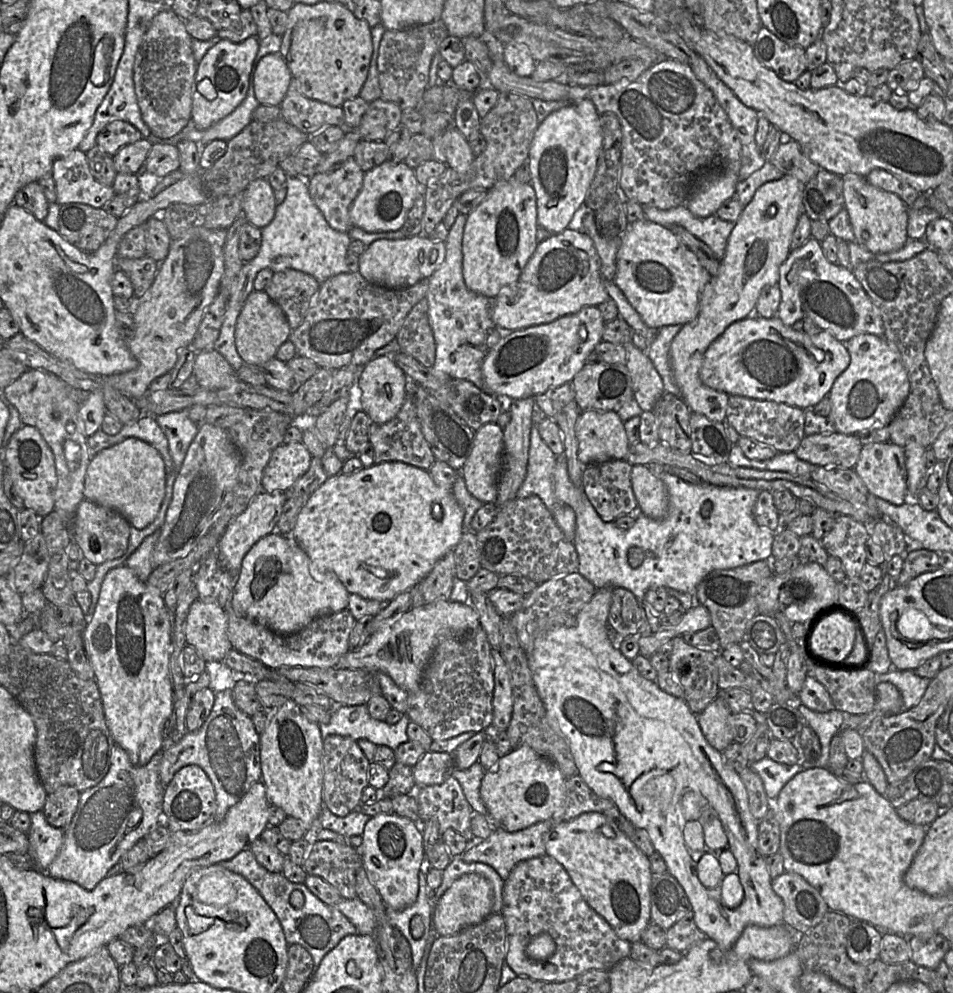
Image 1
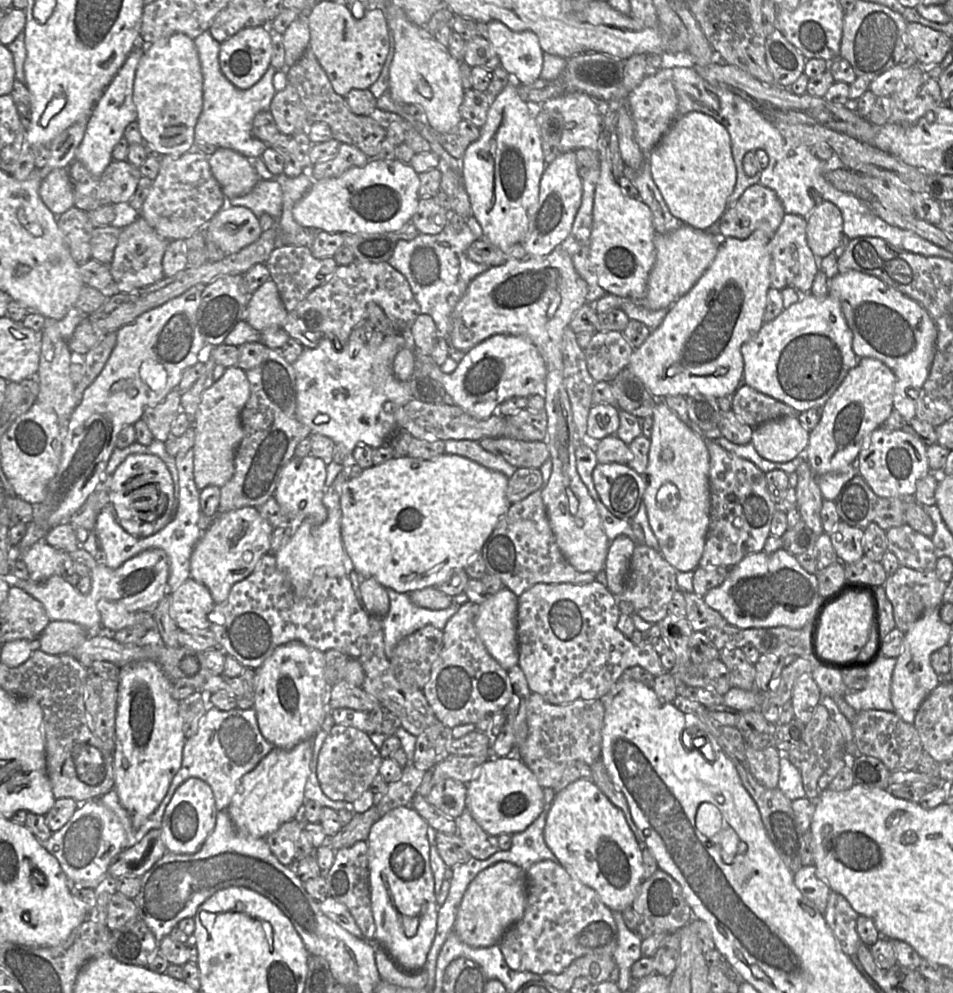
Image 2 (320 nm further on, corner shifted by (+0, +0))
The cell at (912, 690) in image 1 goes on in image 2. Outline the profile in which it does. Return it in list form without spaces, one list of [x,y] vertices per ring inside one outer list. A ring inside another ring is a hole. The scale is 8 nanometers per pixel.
[[[882,654],[873,664],[863,668],[868,673],[867,685],[862,690],[845,694],[845,701],[857,712],[865,710],[893,712],[891,682],[896,659]]]

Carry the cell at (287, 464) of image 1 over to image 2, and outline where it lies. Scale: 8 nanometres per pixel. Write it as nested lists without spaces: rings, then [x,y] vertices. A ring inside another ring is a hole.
[[[308,455],[294,456],[283,468],[274,497],[290,518],[292,534],[305,519],[312,521],[314,525],[320,525],[327,519],[327,510],[323,504],[323,497],[327,490],[325,487],[326,466],[320,458]]]

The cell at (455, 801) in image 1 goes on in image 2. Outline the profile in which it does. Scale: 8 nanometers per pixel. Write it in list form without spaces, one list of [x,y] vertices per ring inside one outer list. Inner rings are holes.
[[[465,809],[455,822],[457,834],[473,858],[486,860],[499,851],[497,836],[487,834],[473,819],[468,809]]]

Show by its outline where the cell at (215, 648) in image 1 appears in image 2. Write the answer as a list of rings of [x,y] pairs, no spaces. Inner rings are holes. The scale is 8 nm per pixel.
[[[190,577],[170,597],[170,612],[180,630],[192,632],[210,628],[208,614],[215,602],[207,587]]]

